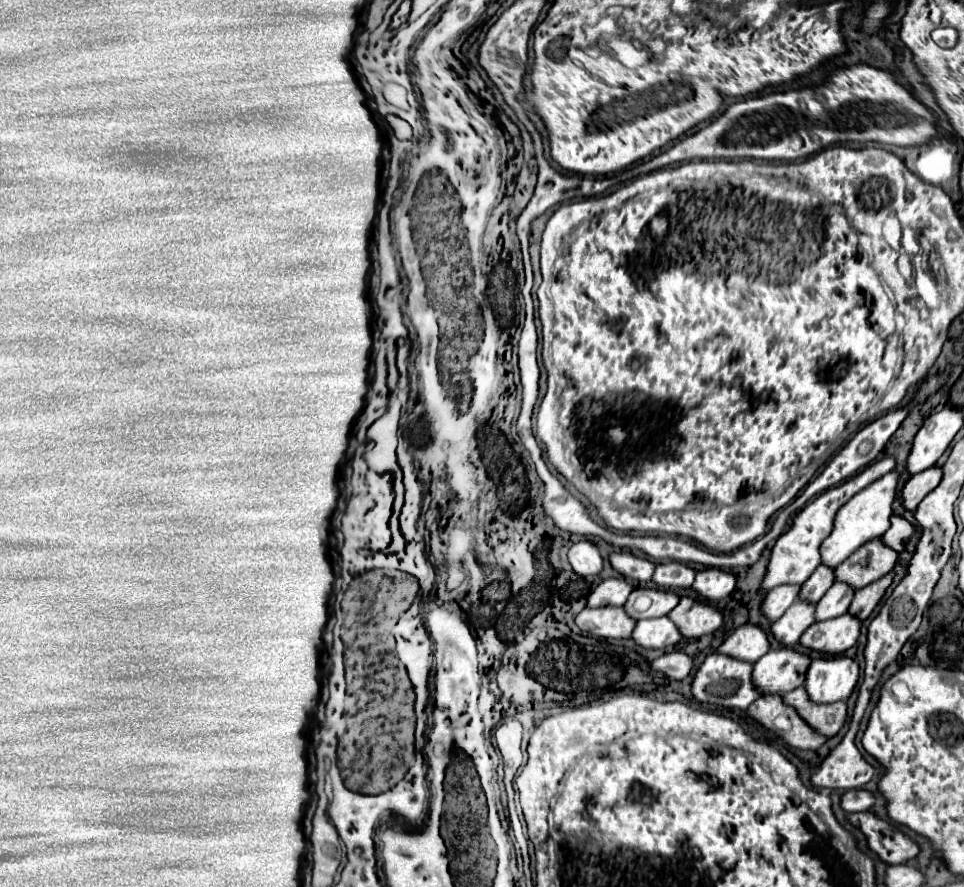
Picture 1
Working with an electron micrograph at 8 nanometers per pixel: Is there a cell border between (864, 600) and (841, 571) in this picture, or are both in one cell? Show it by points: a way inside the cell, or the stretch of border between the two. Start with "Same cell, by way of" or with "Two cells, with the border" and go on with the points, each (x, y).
Two cells, with the border (857, 591), (876, 580), (882, 579), (894, 569)

